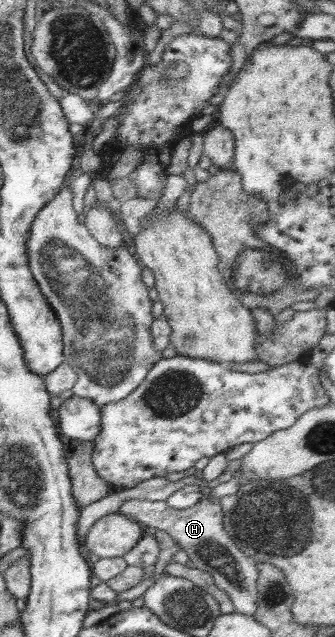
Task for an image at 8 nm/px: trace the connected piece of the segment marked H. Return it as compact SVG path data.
M218 498L201 499L194 507L184 510L170 507L167 501L131 499L124 501L117 512L134 519L143 527L156 527L166 531L182 550L186 551L192 566L210 573L214 583L226 591L236 612L254 617L258 597L256 580L259 576L256 562L244 555L226 533L223 526L223 509Z

